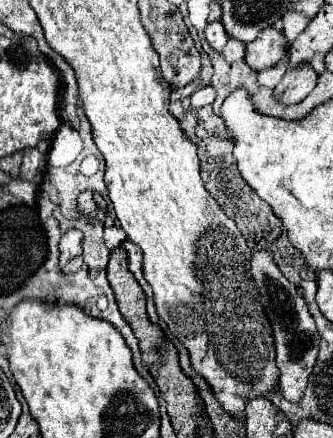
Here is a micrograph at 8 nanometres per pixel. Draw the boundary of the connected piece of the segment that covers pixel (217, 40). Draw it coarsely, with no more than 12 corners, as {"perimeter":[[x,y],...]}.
{"perimeter":[[221,22],[205,28],[205,38],[215,52],[229,40]]}

